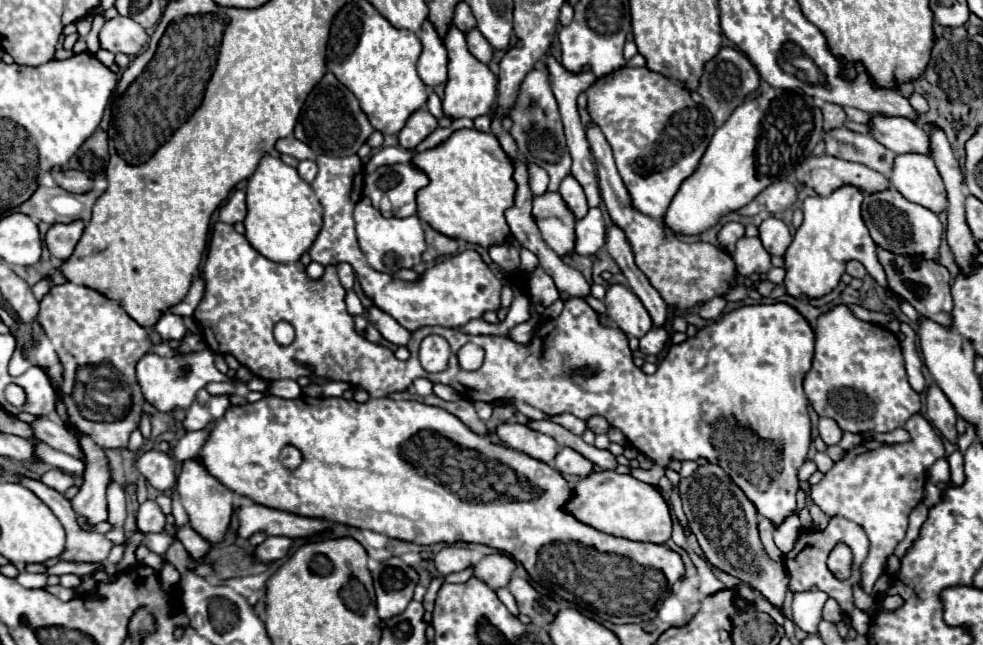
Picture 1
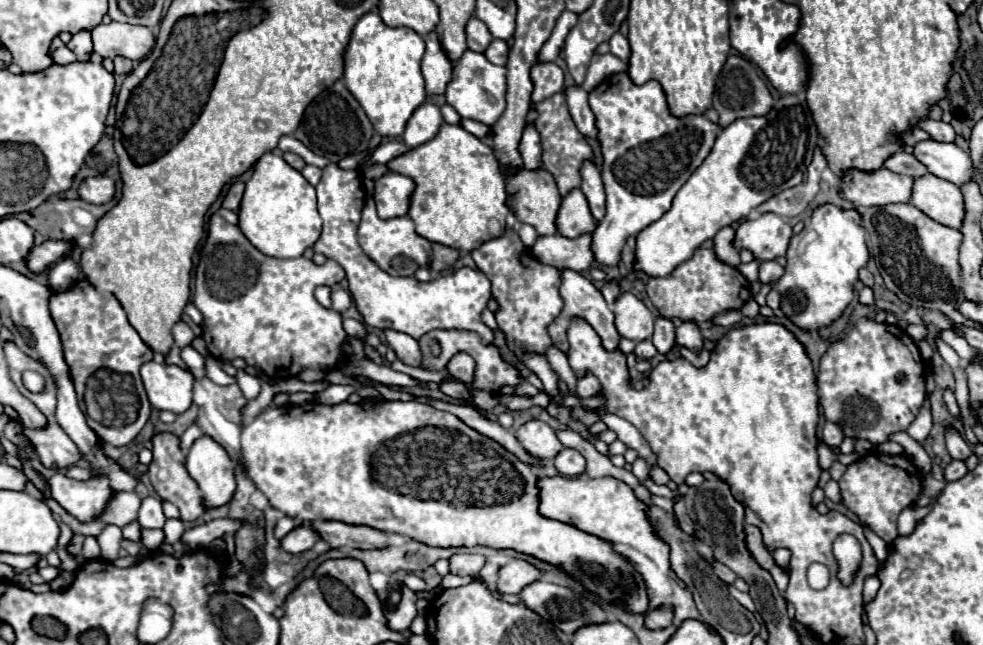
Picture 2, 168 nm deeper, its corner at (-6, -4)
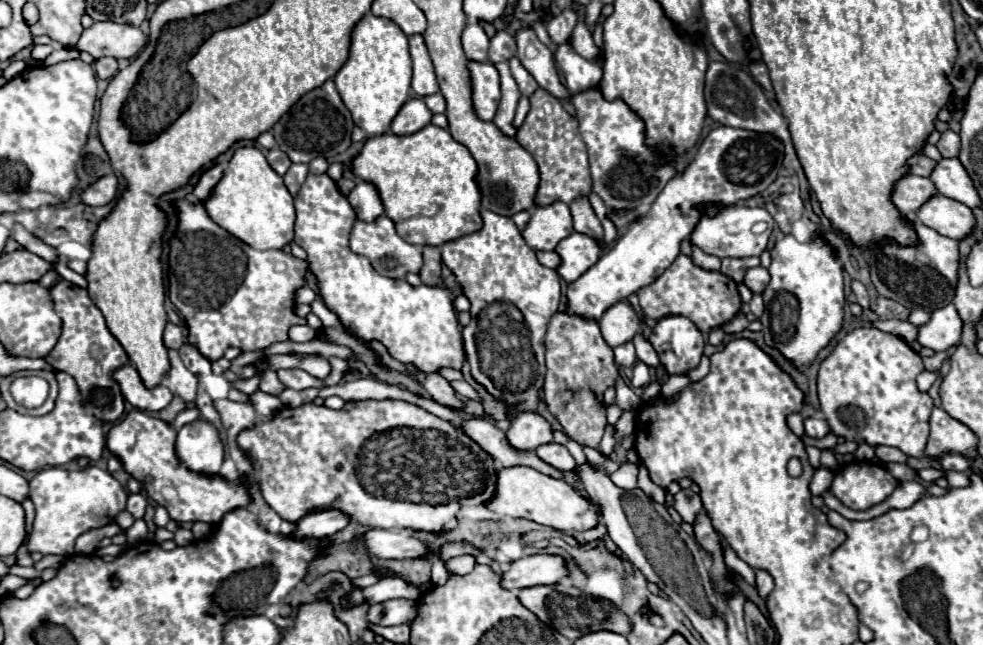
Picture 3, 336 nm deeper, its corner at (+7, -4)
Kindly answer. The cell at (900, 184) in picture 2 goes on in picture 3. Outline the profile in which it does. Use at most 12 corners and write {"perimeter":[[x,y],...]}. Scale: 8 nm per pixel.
{"perimeter":[[906,175],[896,183],[892,203],[914,213],[938,189],[930,179]]}

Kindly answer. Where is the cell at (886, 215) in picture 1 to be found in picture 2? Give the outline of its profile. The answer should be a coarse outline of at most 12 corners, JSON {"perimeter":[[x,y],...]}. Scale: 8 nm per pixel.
{"perimeter":[[911,203],[861,209],[885,285],[955,321],[963,235]]}

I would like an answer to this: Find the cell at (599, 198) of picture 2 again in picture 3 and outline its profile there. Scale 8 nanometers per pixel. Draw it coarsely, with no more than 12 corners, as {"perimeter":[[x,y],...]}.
{"perimeter":[[586,197],[570,203],[574,231],[594,235],[602,251],[604,243],[602,225]]}

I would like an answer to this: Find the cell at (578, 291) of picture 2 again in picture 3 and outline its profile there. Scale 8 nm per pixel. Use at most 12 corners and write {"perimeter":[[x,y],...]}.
{"perimeter":[[550,319],[542,401],[596,449],[618,379],[596,321]]}

